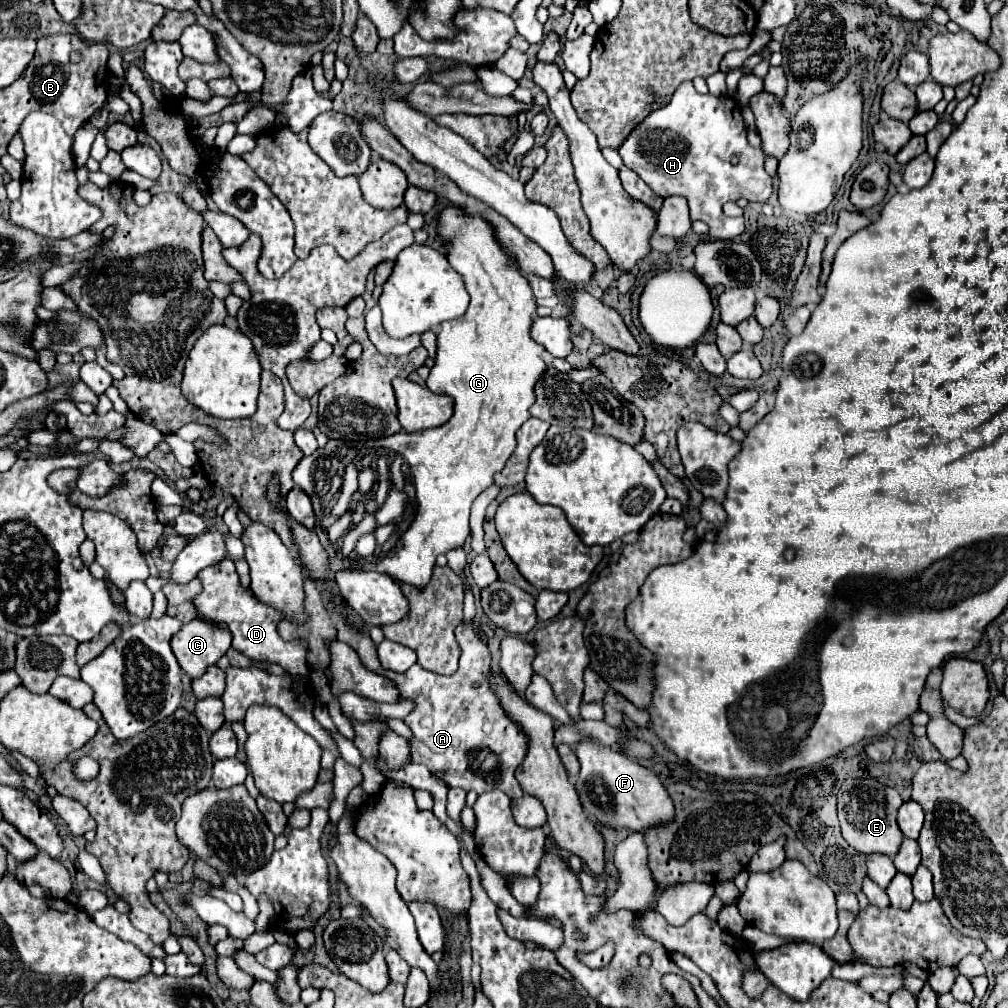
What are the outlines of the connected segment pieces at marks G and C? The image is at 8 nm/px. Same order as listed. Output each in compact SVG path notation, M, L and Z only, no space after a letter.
M447 207L441 213L439 233L445 239L447 259L451 267L463 277L465 289L471 295L471 305L467 313L455 321L447 321L439 327L437 333L437 359L427 379L427 387L433 393L445 393L455 399L453 417L435 429L425 429L419 433L397 433L389 437L363 440L366 449L388 449L405 457L413 473L417 513L411 527L401 535L395 549L391 549L381 561L369 563L359 559L351 569L379 571L389 575L395 581L409 583L417 589L423 589L431 575L439 555L445 555L451 549L463 547L469 537L469 509L473 499L493 483L493 475L501 471L515 451L515 431L531 417L529 407L535 403L535 381L545 373L543 353L545 349L537 345L531 335L531 323L535 313L535 297L527 279L515 267L515 261L501 249L495 241L491 225L479 215L467 215L459 207Z
M193 619L173 635L171 647L181 669L191 679L197 679L227 653L231 647L231 633L203 619Z

